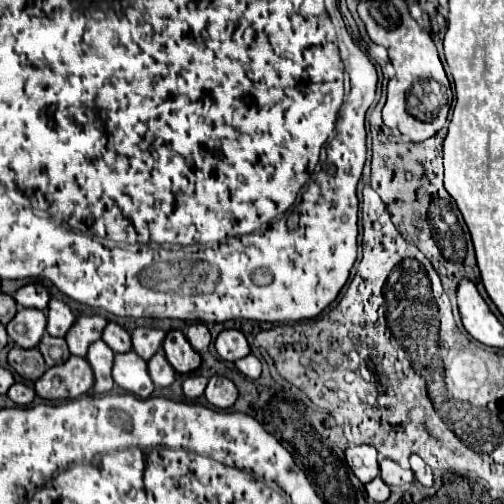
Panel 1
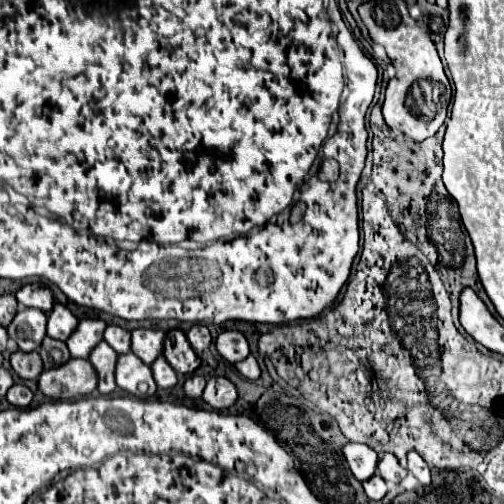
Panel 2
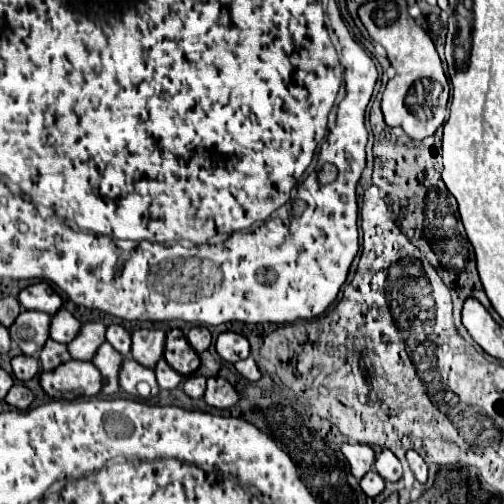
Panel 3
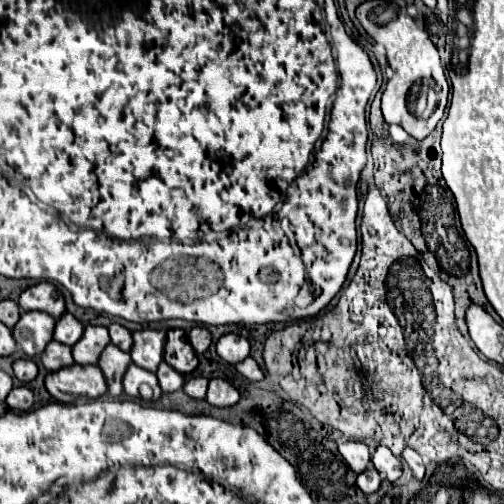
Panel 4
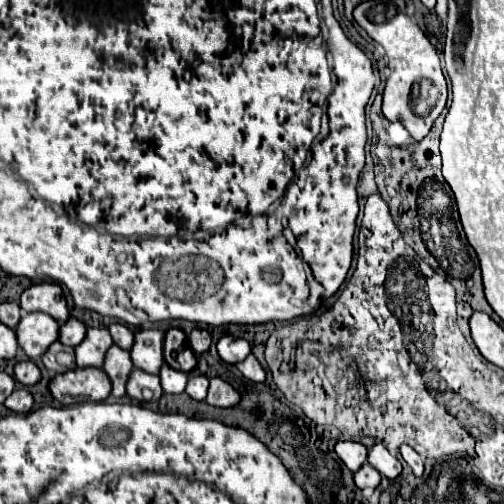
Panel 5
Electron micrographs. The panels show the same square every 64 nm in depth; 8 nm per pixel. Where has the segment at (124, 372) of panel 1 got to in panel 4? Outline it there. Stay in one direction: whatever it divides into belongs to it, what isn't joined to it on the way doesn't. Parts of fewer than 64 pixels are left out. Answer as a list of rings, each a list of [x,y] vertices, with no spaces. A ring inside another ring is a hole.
[[[130,364],[126,374],[124,374],[124,392],[128,396],[138,396],[138,386],[146,382],[152,386],[154,390],[154,398],[158,400],[160,398],[160,386],[158,386],[158,380],[156,380],[156,374],[154,372],[144,372],[144,368],[136,368],[136,364]]]

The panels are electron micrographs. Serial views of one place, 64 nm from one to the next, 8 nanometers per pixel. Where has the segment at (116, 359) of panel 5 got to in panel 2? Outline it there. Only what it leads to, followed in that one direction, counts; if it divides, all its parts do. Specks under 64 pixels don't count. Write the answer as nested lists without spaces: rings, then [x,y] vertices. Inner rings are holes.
[[[102,340],[92,352],[90,352],[90,362],[98,374],[98,392],[100,394],[110,394],[116,388],[114,382],[114,366],[116,366],[118,354]]]

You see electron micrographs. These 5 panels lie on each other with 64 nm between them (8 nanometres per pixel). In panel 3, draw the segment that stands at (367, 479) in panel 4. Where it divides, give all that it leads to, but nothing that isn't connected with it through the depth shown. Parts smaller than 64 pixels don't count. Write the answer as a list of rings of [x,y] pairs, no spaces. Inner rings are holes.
[[[372,468],[372,470],[360,480],[360,488],[364,490],[366,496],[376,498],[376,496],[382,494],[382,490],[384,490],[384,480],[382,480],[382,478],[378,476],[378,472]]]

